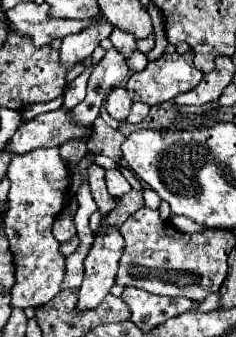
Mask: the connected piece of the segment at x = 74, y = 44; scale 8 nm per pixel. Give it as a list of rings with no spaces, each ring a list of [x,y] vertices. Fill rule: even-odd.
[[[103,19],[103,21],[99,21],[99,25],[93,25],[91,29],[65,37],[63,45],[59,49],[59,63],[67,71],[73,69],[75,65],[83,63],[87,57],[91,57],[91,53],[99,45],[99,41],[103,41],[111,35],[111,29],[113,29],[113,25]]]

